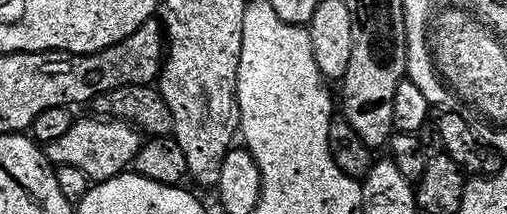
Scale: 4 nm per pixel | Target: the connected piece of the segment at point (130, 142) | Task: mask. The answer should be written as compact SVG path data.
M90 116L72 121L70 128L60 138L46 143L47 161L55 166L81 168L88 178L96 183L107 182L110 178L118 178L120 174L130 171L135 164L135 157L143 147L144 139L140 131L128 122L104 120L99 116Z

